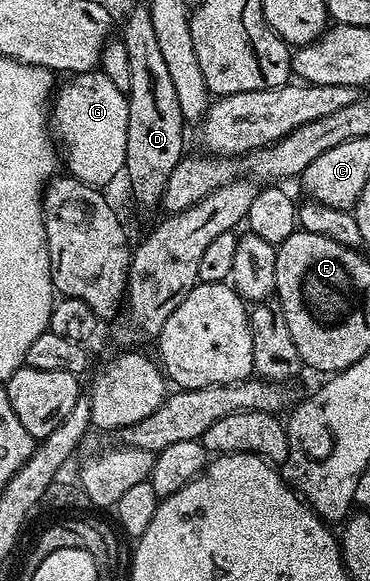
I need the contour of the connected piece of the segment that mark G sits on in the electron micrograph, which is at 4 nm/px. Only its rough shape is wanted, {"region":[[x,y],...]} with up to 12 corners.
{"region":[[100,69],[56,88],[51,131],[73,178],[125,170],[129,101]]}

